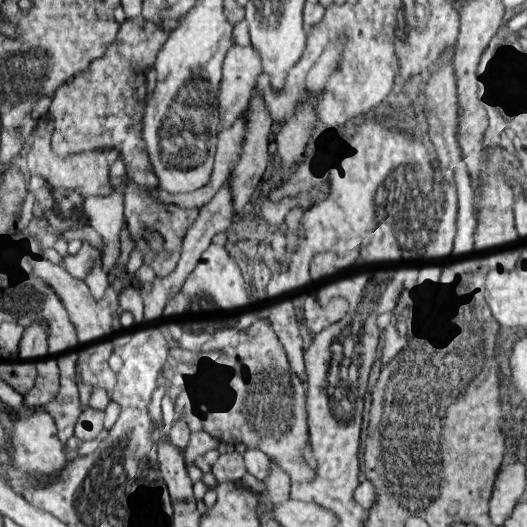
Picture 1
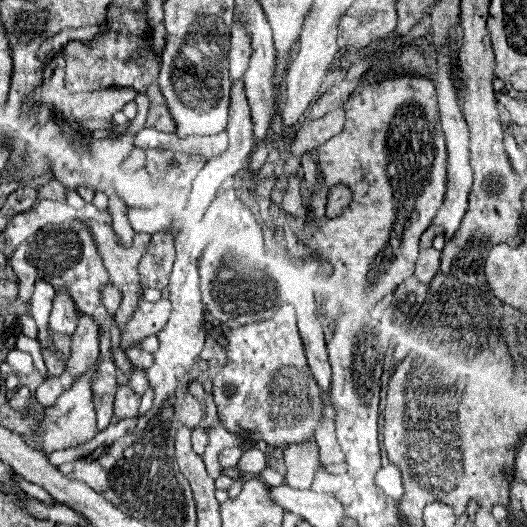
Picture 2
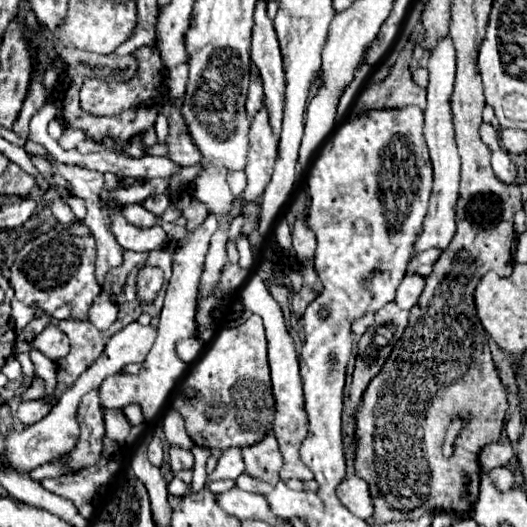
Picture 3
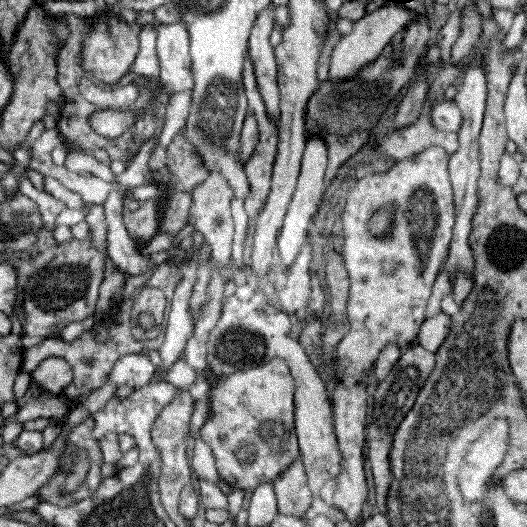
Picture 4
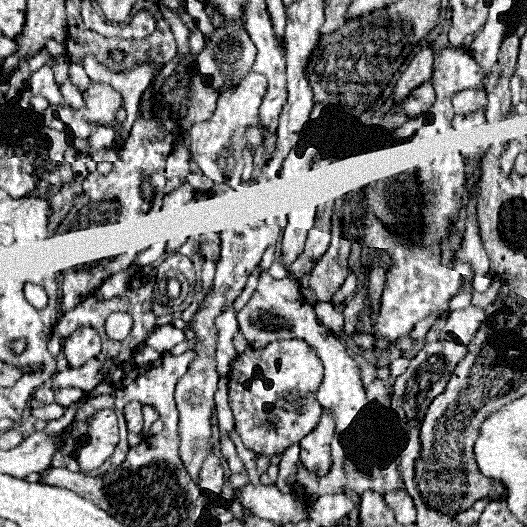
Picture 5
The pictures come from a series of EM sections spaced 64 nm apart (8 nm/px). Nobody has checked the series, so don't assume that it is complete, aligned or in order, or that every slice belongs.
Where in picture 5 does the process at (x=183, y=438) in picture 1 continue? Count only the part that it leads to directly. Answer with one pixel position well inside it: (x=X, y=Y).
(x=210, y=478)

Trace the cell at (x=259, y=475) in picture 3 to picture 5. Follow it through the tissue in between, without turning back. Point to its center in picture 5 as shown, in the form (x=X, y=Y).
(x=316, y=447)

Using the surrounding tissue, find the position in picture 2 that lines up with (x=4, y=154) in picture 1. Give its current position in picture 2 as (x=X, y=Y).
(x=15, y=99)

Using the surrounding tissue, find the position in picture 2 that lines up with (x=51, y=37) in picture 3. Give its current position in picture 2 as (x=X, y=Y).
(x=36, y=15)

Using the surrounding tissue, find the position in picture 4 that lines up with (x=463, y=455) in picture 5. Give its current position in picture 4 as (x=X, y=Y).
(x=440, y=487)

